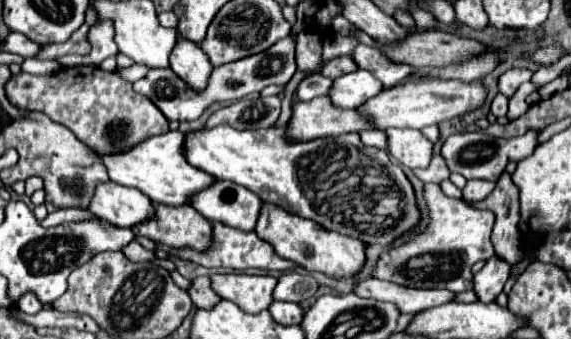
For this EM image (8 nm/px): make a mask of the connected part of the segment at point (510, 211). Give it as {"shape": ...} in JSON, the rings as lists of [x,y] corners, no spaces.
{"shape":[[[508,173],[496,181],[494,191],[486,201],[470,203],[478,209],[490,209],[496,215],[496,223],[492,229],[492,245],[498,257],[516,265],[522,259],[522,237],[518,233],[520,221],[520,193],[518,187],[512,183]]]}

